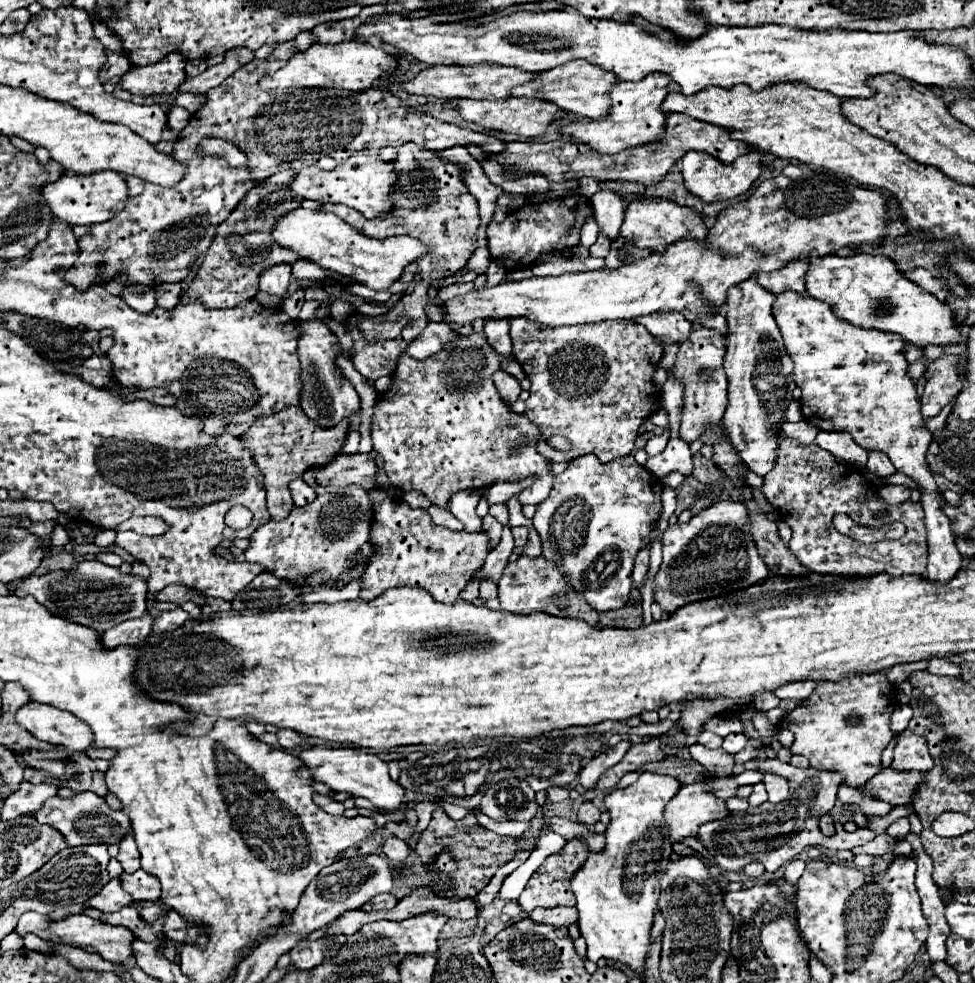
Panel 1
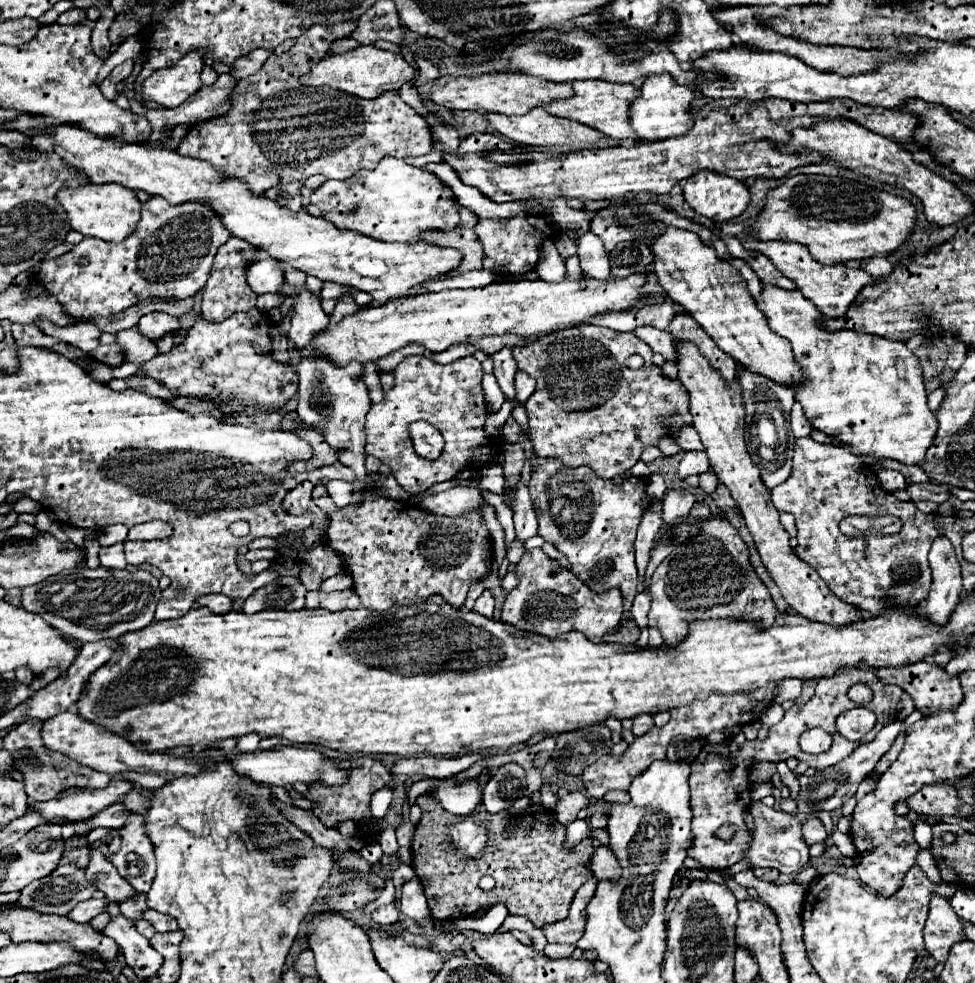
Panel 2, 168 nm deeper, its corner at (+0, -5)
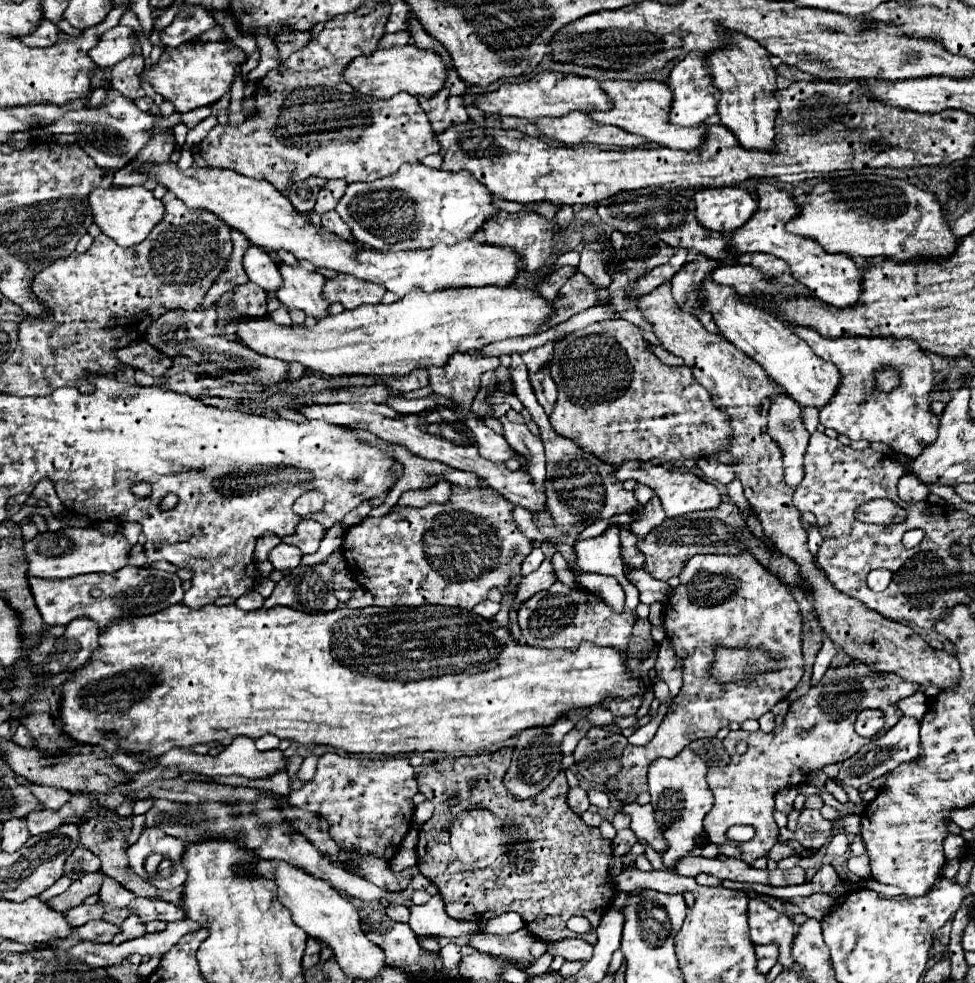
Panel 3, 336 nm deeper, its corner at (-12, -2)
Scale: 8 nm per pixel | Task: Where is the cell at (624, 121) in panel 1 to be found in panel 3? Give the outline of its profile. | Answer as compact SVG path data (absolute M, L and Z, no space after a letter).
M689 52L683 60L679 60L667 80L667 86L673 92L673 102L669 110L669 122L675 126L699 126L709 116L717 112L717 98L719 92L711 84L711 76L705 70L705 52Z

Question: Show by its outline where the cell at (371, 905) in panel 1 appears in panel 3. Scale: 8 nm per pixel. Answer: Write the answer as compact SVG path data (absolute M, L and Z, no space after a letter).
M389 904L387 906L387 916L395 922L409 922L409 908L407 906L395 906Z

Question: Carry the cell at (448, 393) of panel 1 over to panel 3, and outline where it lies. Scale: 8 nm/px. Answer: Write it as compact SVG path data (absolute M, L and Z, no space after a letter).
M451 354L445 366L429 366L429 386L433 396L449 398L453 404L449 410L459 422L471 412L471 404L481 390L481 376L499 366L499 358L473 356L473 354Z

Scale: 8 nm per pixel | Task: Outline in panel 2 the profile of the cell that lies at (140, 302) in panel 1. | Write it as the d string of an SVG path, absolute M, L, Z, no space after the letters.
M149 313L149 315L143 315L141 317L137 329L149 341L157 343L167 333L179 333L181 331L181 323L179 323L177 317L167 315L167 313Z

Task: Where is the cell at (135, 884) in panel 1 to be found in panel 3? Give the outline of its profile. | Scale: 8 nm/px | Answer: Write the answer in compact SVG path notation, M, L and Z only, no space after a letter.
M101 870L91 872L91 874L83 874L81 878L73 880L73 884L69 886L67 892L63 892L63 894L51 898L47 904L51 904L57 912L65 912L65 910L69 910L69 908L73 908L73 906L79 906L79 904L85 902L87 896L99 892L99 888L101 888L101 884L103 884L103 878L105 878L105 876L103 876Z

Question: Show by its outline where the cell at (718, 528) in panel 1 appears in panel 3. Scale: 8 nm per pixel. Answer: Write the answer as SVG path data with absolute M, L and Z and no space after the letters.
M749 550L737 556L695 554L679 574L681 584L673 588L665 606L665 630L673 642L677 656L683 660L683 686L673 698L657 734L645 746L627 744L621 756L621 770L607 780L605 790L623 804L635 802L635 796L647 792L647 768L657 758L677 756L689 742L713 738L731 722L761 718L779 700L799 684L803 668L785 668L758 673L747 686L723 686L707 680L709 664L713 662L715 646L763 646L771 654L781 654L787 660L801 656L801 612L787 588L773 576Z

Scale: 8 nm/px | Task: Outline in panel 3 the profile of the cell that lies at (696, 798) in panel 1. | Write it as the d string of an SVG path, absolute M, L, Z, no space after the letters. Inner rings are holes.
M829 668L821 680L821 684L813 686L805 696L791 704L781 726L773 732L729 732L723 740L723 746L729 754L729 764L713 766L707 770L707 784L715 796L715 804L711 812L705 816L705 832L709 842L725 844L725 832L735 824L751 824L757 834L753 840L737 844L741 848L741 860L753 864L757 858L765 856L773 844L777 842L779 828L773 820L771 800L777 790L783 786L799 786L807 780L807 774L823 768L825 764L837 764L851 758L861 746L871 742L871 738L863 738L853 730L853 716L857 716L865 708L879 708L885 712L887 722L879 734L885 734L895 722L903 716L897 708L901 698L907 698L919 690L917 684L905 682L895 674L851 674L839 678L839 668ZM739 740L747 742L747 752L737 754L735 746Z

